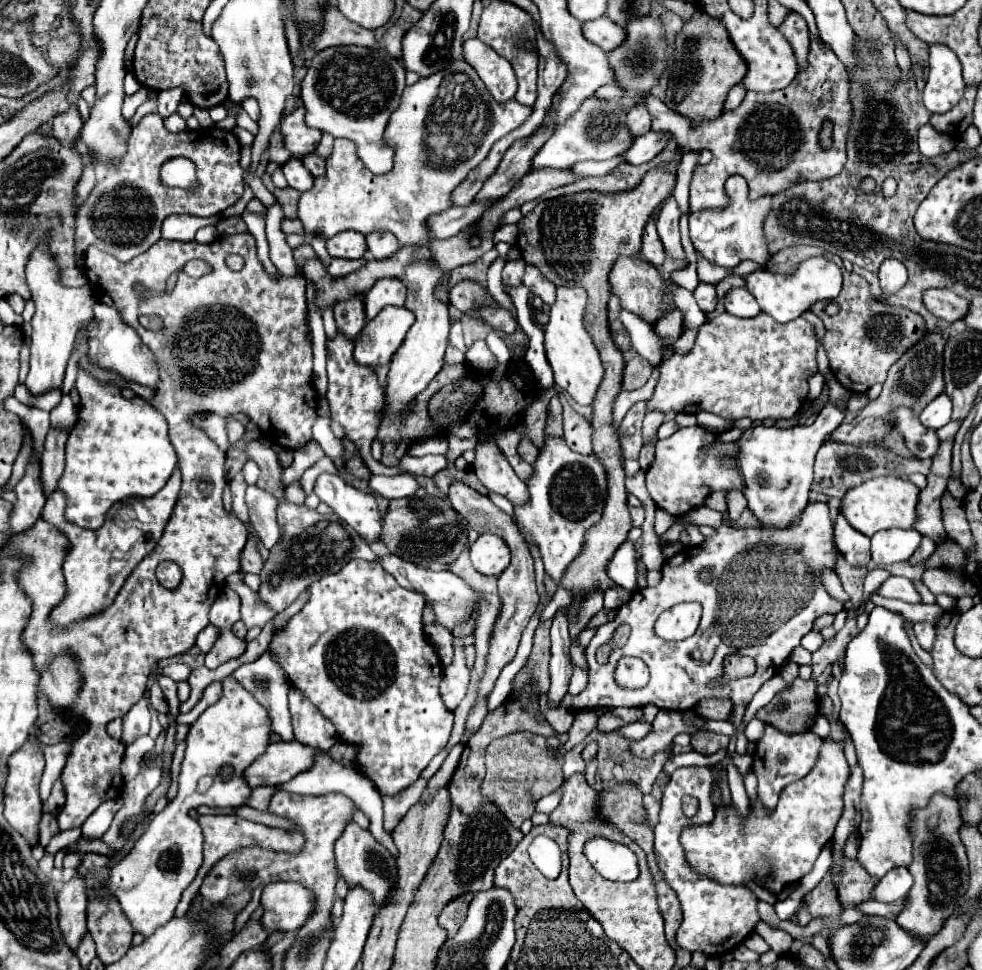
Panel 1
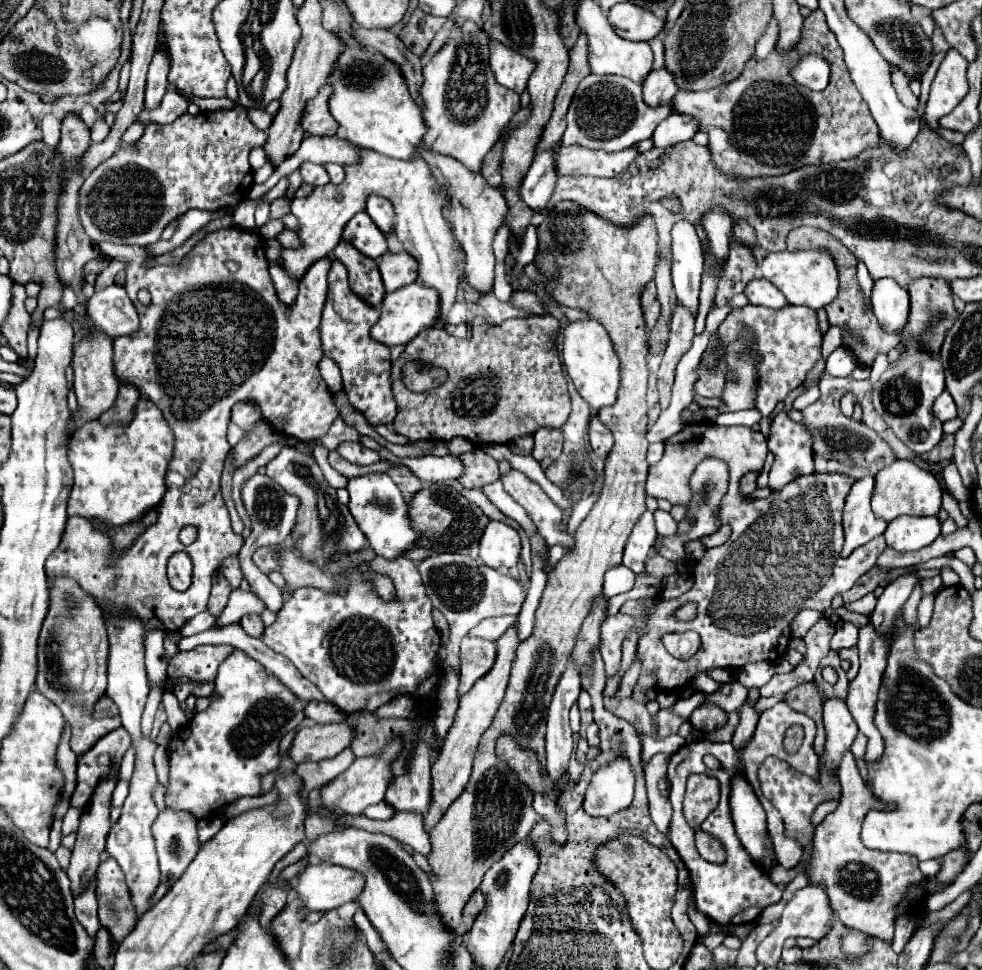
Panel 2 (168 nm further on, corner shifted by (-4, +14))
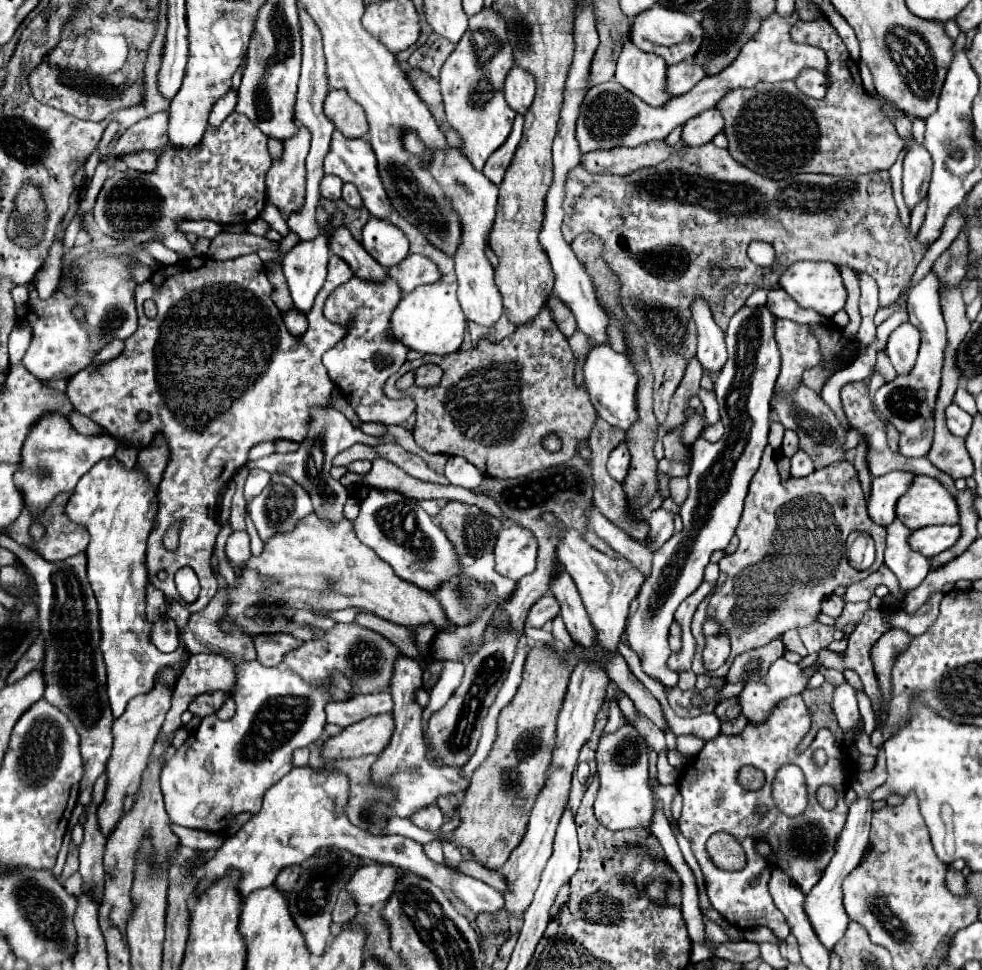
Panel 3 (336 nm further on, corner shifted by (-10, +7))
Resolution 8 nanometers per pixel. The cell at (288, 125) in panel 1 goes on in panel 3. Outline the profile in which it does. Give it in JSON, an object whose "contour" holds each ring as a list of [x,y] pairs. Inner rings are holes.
{"contour":[[[334,89],[326,95],[324,113],[334,123],[334,129],[344,137],[362,137],[368,133],[364,109],[356,101],[348,99],[344,89]]]}

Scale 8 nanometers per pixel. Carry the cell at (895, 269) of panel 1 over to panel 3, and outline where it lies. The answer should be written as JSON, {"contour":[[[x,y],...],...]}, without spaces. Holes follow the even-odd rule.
{"contour":[[[902,323],[896,327],[886,345],[886,353],[896,369],[896,373],[908,373],[912,369],[912,363],[916,361],[920,347],[920,331],[912,323]]]}

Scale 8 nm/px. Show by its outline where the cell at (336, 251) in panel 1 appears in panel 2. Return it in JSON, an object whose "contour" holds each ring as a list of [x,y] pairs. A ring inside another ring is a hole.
{"contour":[[[358,212],[344,228],[342,236],[356,246],[362,254],[370,256],[370,258],[380,258],[388,252],[388,244],[386,244],[386,234],[376,228],[376,224],[370,220],[370,216],[366,212]]]}

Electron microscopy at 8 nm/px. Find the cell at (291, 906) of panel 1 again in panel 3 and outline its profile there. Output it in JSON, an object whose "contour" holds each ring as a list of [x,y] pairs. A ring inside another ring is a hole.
{"contour":[[[380,863],[364,865],[364,867],[358,867],[358,871],[346,883],[344,891],[352,897],[352,901],[358,907],[386,903],[400,873],[402,869],[396,869],[390,865],[380,865]]]}

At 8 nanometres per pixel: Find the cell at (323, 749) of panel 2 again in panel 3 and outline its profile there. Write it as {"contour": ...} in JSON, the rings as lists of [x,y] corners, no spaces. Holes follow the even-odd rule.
{"contour":[[[390,713],[362,719],[322,743],[322,759],[354,759],[360,755],[378,755],[390,741],[394,719]]]}

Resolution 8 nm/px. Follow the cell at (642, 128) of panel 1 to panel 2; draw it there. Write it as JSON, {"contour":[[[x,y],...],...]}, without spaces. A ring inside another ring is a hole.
{"contour":[[[666,68],[652,70],[646,82],[642,84],[644,88],[644,100],[650,106],[660,106],[664,102],[670,102],[674,94],[678,92],[678,86],[674,82],[674,74],[668,72]]]}

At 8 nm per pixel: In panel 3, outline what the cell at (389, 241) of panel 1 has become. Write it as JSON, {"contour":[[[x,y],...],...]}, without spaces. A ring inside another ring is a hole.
{"contour":[[[334,131],[332,135],[332,143],[330,143],[330,151],[324,159],[324,173],[328,175],[338,175],[344,181],[350,181],[358,187],[364,207],[370,211],[370,215],[378,217],[378,219],[386,219],[394,209],[392,203],[386,195],[386,189],[380,181],[378,175],[378,163],[376,163],[376,155],[370,147],[370,143],[366,139],[346,139],[344,135],[340,135],[340,131]]]}

